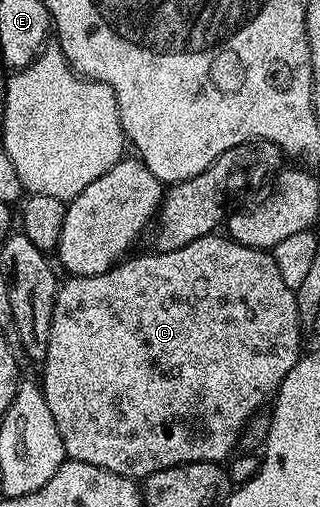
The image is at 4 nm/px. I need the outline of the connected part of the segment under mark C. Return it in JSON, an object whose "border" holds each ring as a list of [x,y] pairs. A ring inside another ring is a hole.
{"border":[[[214,232],[199,240],[191,240],[191,244],[171,252],[148,252],[138,258],[130,257],[104,270],[102,274],[86,278],[73,276],[68,279],[70,282],[60,283],[43,361],[45,375],[40,375],[39,381],[45,392],[47,408],[51,408],[51,416],[55,416],[55,428],[59,428],[59,436],[63,436],[63,448],[72,461],[95,464],[134,480],[144,480],[148,474],[188,462],[224,463],[238,449],[242,435],[254,421],[253,413],[276,395],[281,381],[301,357],[303,323],[297,307],[297,295],[294,290],[287,288],[272,253],[244,246],[228,236],[220,238],[219,235]]]}

